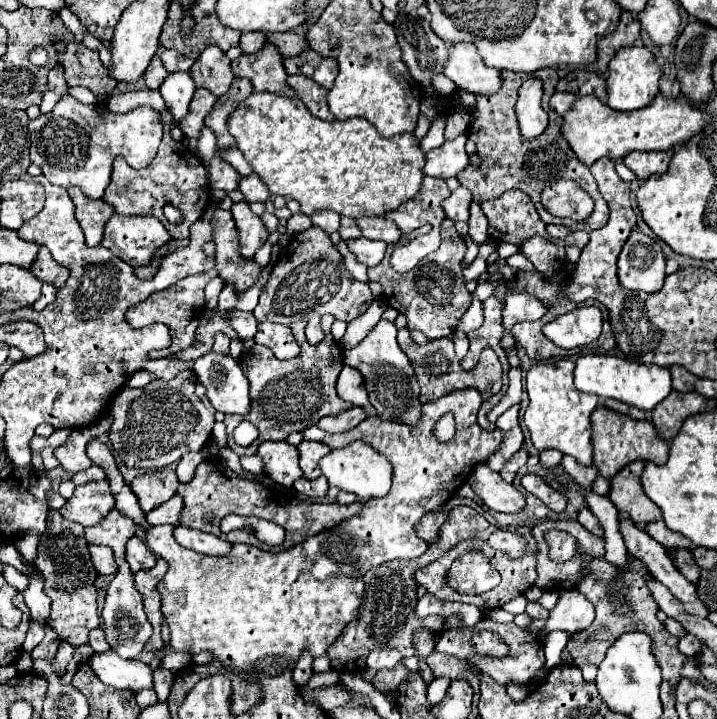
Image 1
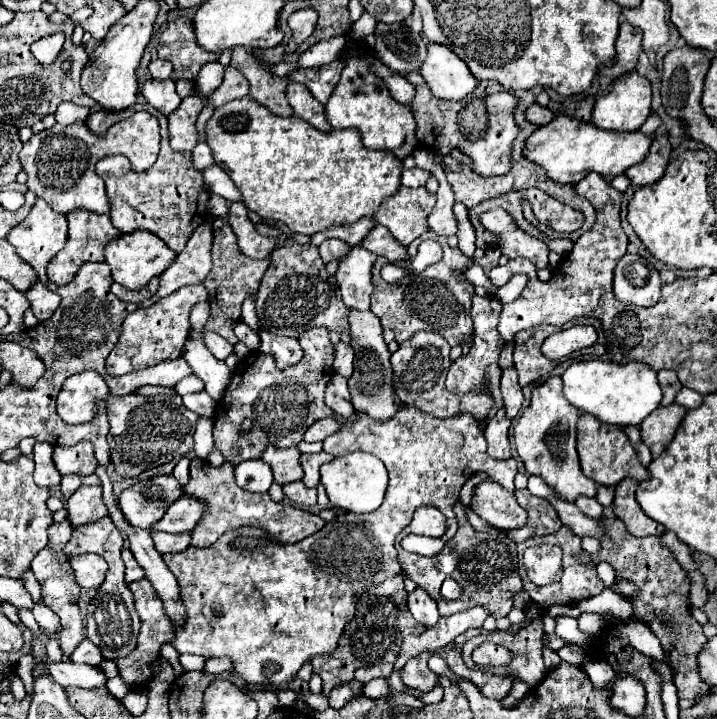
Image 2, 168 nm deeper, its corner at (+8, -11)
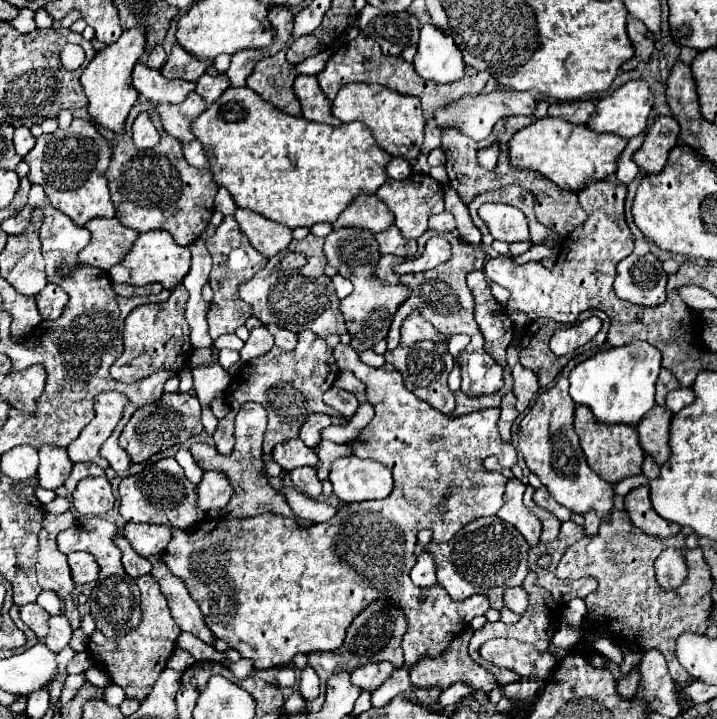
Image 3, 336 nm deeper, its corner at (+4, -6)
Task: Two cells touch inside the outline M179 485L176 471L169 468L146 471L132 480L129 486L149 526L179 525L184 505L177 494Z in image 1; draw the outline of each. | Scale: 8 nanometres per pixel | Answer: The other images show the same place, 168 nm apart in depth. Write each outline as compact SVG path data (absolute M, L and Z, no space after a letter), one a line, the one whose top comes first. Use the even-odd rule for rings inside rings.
M174 469L153 470L145 472L132 480L131 491L138 499L139 507L143 513L166 503L177 495L179 479Z
M173 495L169 501L152 509L146 515L146 522L149 526L160 526L163 524L177 526L180 523L181 512L183 511L183 499L180 495Z

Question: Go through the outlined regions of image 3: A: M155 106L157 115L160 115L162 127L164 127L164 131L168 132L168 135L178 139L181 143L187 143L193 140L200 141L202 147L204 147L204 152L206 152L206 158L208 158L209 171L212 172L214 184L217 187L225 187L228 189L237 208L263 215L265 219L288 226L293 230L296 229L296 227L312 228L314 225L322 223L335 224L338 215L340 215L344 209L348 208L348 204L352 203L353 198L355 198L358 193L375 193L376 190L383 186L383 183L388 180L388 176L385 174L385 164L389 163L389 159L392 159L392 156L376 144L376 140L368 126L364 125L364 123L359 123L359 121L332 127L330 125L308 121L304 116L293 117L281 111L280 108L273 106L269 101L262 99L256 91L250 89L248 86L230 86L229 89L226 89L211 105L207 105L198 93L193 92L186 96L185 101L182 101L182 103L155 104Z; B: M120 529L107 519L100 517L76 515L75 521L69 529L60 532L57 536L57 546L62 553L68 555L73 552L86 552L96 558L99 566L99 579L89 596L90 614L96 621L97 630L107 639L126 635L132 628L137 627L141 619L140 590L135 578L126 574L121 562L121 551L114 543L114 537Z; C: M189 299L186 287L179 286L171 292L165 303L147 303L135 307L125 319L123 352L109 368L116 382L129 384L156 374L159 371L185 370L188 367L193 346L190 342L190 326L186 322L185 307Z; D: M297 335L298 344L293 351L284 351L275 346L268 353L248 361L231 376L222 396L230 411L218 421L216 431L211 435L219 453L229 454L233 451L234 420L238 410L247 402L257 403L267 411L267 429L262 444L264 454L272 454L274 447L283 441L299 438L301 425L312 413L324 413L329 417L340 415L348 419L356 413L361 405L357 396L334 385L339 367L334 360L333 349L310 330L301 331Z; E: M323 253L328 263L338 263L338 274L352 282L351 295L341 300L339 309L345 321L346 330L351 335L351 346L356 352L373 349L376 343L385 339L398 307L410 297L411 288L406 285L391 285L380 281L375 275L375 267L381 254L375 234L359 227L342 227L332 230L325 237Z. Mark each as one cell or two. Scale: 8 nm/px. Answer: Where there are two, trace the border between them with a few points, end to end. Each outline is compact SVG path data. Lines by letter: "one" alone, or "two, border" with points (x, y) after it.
A: two, border (207, 105), (190, 124), (190, 129), (195, 139)
B: one
C: one
D: two, border (333, 384), (322, 395), (322, 399), (325, 404), (340, 414)
E: one

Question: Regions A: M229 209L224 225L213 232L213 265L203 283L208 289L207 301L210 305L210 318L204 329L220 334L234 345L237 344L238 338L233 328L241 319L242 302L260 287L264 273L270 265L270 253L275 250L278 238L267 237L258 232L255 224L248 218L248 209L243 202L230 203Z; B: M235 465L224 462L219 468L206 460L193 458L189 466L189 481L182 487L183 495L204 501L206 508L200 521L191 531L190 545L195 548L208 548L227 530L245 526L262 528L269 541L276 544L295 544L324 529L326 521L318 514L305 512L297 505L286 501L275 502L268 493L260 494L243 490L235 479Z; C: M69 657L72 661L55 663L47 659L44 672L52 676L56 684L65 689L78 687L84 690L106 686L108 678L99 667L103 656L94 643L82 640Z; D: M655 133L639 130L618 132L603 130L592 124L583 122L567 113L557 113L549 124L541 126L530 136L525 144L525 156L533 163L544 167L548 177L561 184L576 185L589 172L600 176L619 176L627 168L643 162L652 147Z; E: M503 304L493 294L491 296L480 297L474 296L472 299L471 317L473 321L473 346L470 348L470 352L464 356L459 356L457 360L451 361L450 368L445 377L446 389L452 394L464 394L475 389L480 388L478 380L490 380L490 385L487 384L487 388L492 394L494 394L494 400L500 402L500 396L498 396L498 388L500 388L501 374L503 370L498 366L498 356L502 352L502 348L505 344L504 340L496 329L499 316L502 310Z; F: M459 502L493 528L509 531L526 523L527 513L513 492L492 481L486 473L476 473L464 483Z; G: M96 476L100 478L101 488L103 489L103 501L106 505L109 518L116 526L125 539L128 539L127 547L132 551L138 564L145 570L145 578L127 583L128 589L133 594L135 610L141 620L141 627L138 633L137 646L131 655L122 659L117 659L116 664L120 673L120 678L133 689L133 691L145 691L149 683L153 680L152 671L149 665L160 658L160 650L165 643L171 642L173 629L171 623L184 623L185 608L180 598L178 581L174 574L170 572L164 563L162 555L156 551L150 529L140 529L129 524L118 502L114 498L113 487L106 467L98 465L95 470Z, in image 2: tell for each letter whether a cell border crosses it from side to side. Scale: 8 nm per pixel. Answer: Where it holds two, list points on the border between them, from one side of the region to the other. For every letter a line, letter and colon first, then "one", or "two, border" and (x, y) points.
A: two, border (227, 220), (235, 235), (238, 248), (244, 254), (253, 258), (268, 258)
B: one
C: two, border (72, 661), (90, 663), (98, 667)
D: one
E: one
F: two, border (490, 480), (483, 480), (472, 491), (467, 509)
G: two, border (145, 578), (151, 583), (162, 602), (163, 610), (172, 621)

